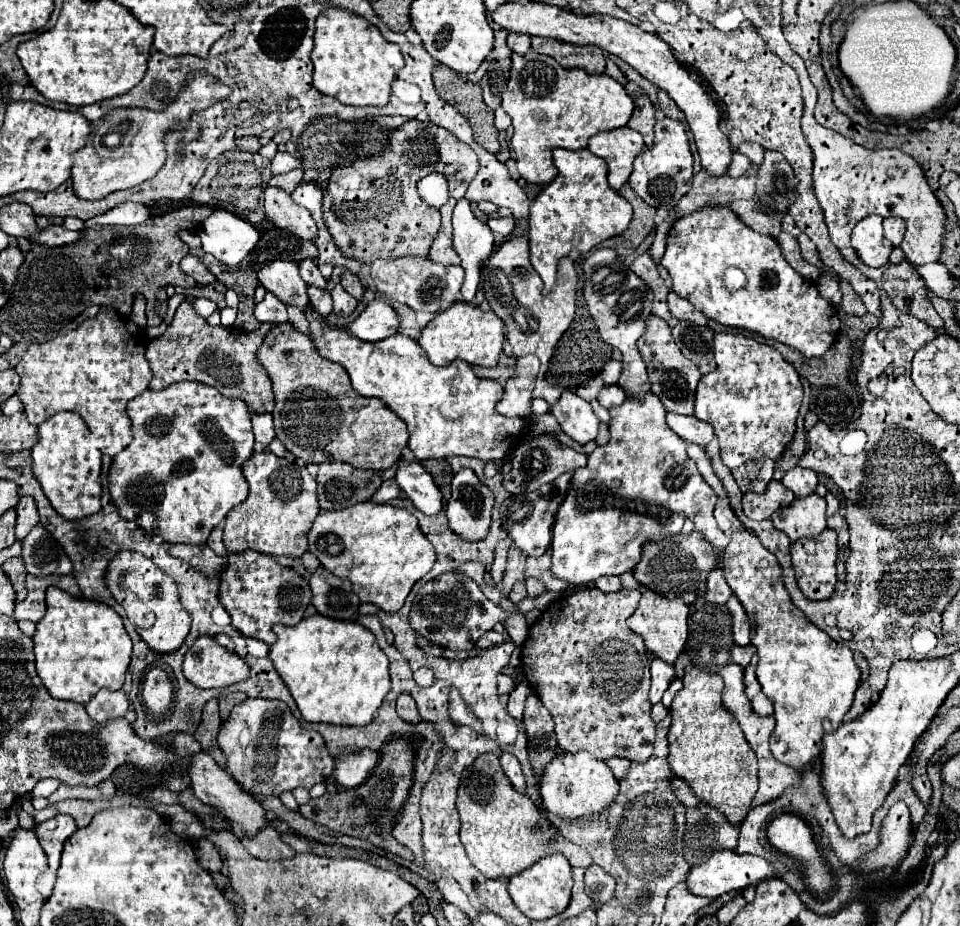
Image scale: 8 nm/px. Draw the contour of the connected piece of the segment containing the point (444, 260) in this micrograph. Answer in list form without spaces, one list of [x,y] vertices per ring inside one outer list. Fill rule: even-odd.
[[[450,198],[442,208],[440,208],[440,214],[442,214],[442,226],[430,246],[430,254],[428,258],[438,262],[438,264],[460,264],[458,260],[458,254],[454,252],[454,246],[452,246],[452,224],[450,224],[450,218],[452,218],[452,208],[456,206],[456,200]]]

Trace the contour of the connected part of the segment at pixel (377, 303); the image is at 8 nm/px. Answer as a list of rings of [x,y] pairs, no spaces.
[[[382,298],[372,300],[364,308],[364,312],[350,326],[346,326],[348,332],[356,334],[366,342],[380,342],[384,338],[390,338],[398,332],[398,328],[400,328],[398,314]]]

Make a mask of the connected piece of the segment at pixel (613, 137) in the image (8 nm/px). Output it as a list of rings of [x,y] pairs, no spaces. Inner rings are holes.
[[[624,126],[592,136],[588,150],[606,160],[608,184],[614,190],[620,190],[632,174],[634,158],[644,150],[644,140],[640,132]]]

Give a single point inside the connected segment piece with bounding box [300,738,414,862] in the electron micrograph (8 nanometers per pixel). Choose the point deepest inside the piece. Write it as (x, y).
(370, 811)

